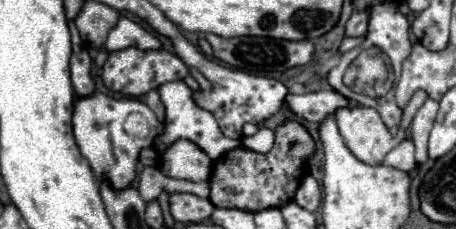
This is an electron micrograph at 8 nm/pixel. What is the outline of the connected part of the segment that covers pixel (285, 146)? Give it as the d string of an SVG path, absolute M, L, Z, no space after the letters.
M286 120L276 128L276 142L268 154L256 154L246 148L234 148L214 162L210 178L210 202L220 208L240 208L258 212L270 206L284 206L292 200L300 178L308 170L310 156L316 154L316 144L310 132L296 120Z

